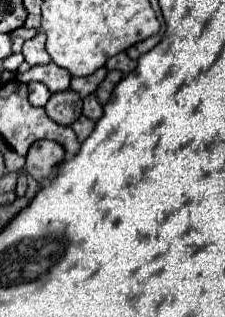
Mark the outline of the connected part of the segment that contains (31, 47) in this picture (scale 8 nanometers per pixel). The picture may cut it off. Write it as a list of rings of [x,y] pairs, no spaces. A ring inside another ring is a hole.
[[[40,30],[34,38],[30,38],[30,40],[24,42],[24,46],[22,46],[22,54],[24,54],[24,58],[26,58],[26,62],[28,62],[30,66],[50,62],[50,56],[48,56],[44,44],[46,44],[46,36],[44,36],[42,30]]]

